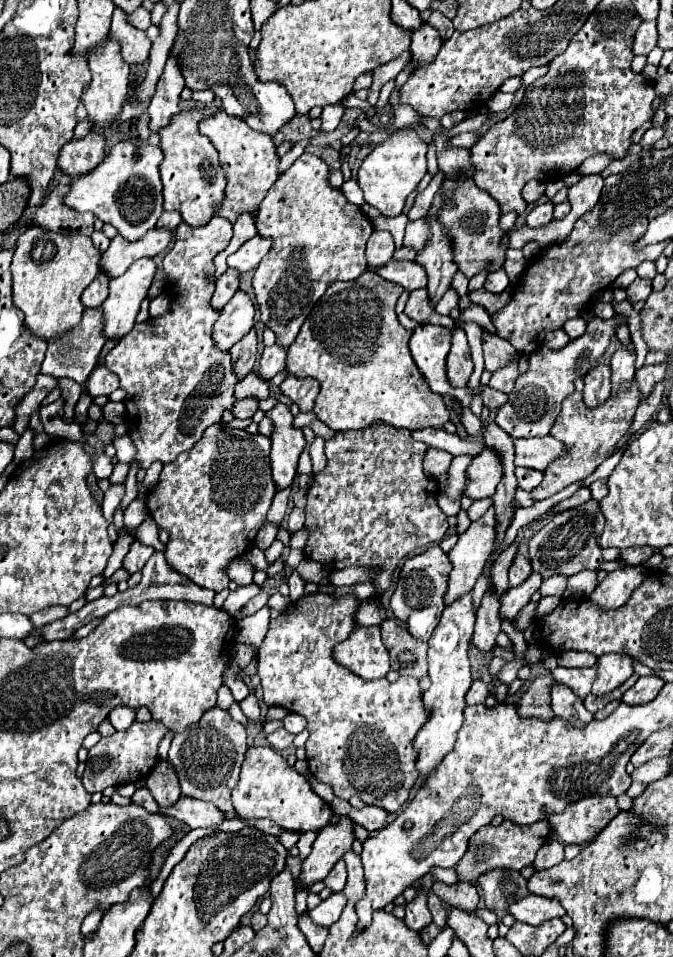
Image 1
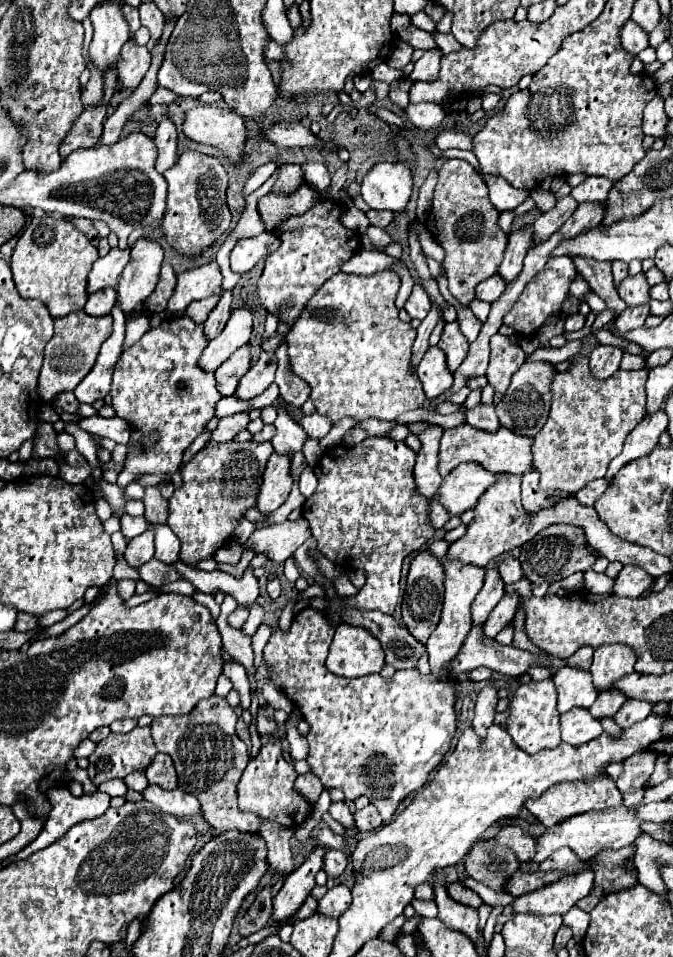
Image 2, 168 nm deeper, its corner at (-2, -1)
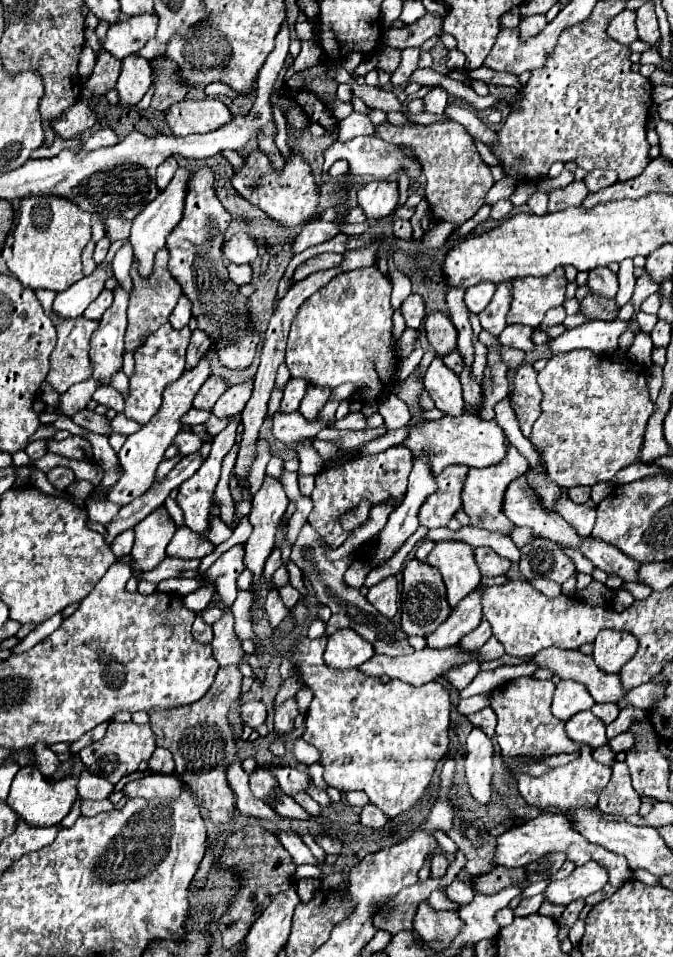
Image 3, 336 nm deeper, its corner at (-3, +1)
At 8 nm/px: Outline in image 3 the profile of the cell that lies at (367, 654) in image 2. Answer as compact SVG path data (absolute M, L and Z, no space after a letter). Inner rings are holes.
M350 628L338 630L332 636L328 636L324 660L330 668L336 668L336 670L358 668L372 656L374 656L374 648L370 646L370 642L362 640Z

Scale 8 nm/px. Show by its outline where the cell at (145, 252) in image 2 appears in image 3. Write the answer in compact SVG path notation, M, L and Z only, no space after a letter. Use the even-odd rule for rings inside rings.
M178 168L176 174L174 174L174 178L170 180L168 188L166 188L164 192L160 192L154 202L150 202L148 206L144 206L142 212L138 212L138 216L132 220L130 242L132 242L132 246L134 246L134 256L136 256L138 262L140 262L140 274L142 274L142 276L150 276L152 266L154 266L154 254L164 248L166 236L168 236L170 230L174 230L176 224L182 220L184 198L186 198L186 192L188 192L188 178L190 178L190 170Z

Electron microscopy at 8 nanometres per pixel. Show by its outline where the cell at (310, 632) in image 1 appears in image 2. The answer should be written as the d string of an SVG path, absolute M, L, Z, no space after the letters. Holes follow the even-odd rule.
M307 606L295 614L289 630L277 628L265 646L265 666L269 680L285 692L293 706L301 710L303 720L309 724L309 756L307 762L313 774L325 788L343 790L347 800L367 796L377 806L383 822L389 822L397 806L407 794L419 790L429 772L443 760L451 746L455 732L455 690L449 682L433 680L433 676L421 676L417 670L399 670L391 682L379 674L341 678L327 670L325 658L333 640L335 628L327 620L327 614Z

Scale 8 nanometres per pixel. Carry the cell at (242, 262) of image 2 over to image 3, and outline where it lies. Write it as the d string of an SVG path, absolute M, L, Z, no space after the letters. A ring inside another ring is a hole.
M238 232L230 240L226 240L222 252L234 264L250 264L258 256L256 242L246 232Z

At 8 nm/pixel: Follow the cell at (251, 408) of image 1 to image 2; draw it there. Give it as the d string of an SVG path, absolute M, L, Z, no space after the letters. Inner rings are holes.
M237 412L233 416L221 418L219 426L213 430L211 442L227 442L233 440L241 430L245 430L249 424L249 414L247 412Z

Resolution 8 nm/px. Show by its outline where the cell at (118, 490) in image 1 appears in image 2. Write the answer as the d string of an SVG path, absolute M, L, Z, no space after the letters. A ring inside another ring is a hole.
M167 316L157 328L151 328L149 332L145 332L143 338L131 348L127 348L117 360L113 384L111 384L113 408L117 416L127 420L129 426L139 430L143 436L151 436L151 434L157 436L157 440L151 446L127 444L127 462L117 478L119 488L125 490L131 482L137 482L137 478L143 474L169 474L175 486L179 486L177 472L179 472L183 454L191 446L191 442L205 430L207 422L215 416L215 404L223 398L221 392L217 392L215 372L205 372L197 364L205 344L207 344L207 336L203 332L203 324L193 322L189 316Z

